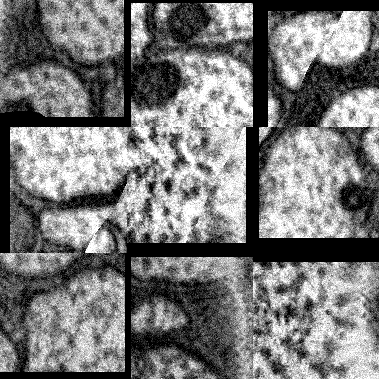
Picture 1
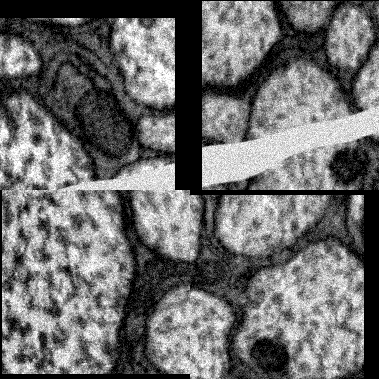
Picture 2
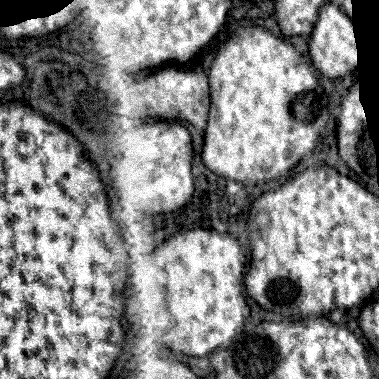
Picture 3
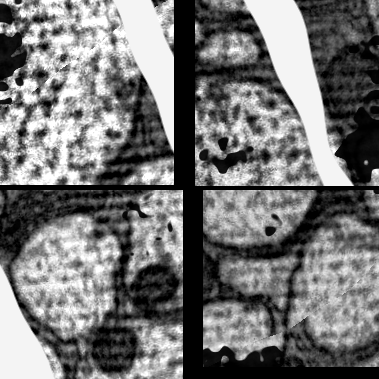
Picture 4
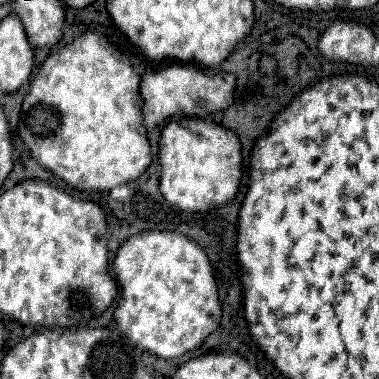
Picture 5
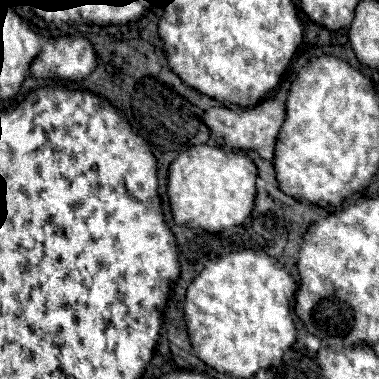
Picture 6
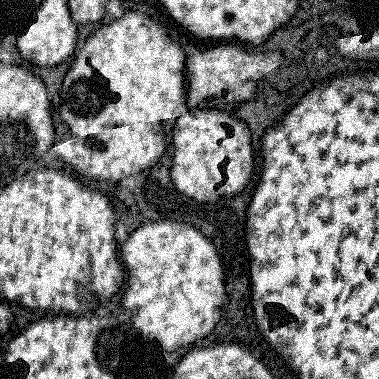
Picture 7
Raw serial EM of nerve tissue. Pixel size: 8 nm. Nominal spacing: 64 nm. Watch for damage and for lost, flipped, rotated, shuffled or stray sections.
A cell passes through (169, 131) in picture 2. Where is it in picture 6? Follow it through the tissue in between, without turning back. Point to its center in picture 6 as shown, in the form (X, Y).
(256, 129)

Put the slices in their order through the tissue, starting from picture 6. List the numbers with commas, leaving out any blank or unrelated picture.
6, 4, 1, 2, 3, 5, 7

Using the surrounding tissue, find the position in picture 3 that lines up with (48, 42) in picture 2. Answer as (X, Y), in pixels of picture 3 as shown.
(31, 51)

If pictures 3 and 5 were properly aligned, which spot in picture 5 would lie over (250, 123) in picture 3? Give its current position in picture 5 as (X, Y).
(96, 127)

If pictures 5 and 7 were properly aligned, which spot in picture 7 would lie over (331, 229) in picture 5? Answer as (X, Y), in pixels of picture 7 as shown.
(340, 222)

